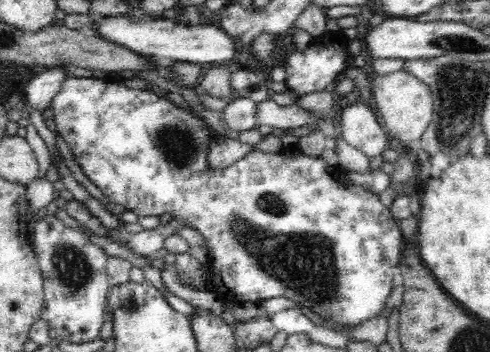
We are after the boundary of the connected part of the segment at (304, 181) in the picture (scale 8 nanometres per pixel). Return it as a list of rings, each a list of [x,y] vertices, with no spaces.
[[[67,77],[60,86],[59,92],[53,97],[53,100],[50,102],[53,116],[55,118],[53,120],[57,125],[57,132],[69,145],[71,148],[71,153],[75,156],[75,161],[81,169],[83,173],[89,177],[89,179],[102,191],[105,199],[109,202],[113,202],[114,204],[119,204],[123,206],[123,209],[133,211],[138,216],[154,216],[159,217],[161,214],[165,214],[165,212],[169,212],[172,214],[174,218],[178,218],[179,221],[184,222],[186,226],[189,226],[198,231],[198,233],[205,238],[206,248],[209,252],[209,269],[210,269],[210,279],[209,286],[210,290],[216,293],[223,301],[231,302],[234,301],[238,304],[244,302],[254,302],[257,304],[257,300],[269,300],[269,298],[277,298],[277,296],[285,296],[287,298],[291,298],[291,300],[295,300],[295,302],[301,302],[303,306],[307,306],[307,308],[311,308],[315,314],[321,314],[323,318],[329,318],[329,320],[337,320],[341,326],[335,326],[335,329],[341,329],[341,331],[346,332],[349,327],[354,327],[359,322],[375,318],[379,316],[381,310],[385,307],[385,300],[387,300],[387,296],[389,296],[393,286],[393,270],[398,267],[400,264],[400,260],[402,259],[402,246],[403,246],[403,237],[402,230],[398,225],[398,221],[391,216],[391,211],[388,206],[385,206],[381,203],[380,196],[374,194],[373,192],[367,192],[361,186],[349,184],[346,180],[344,182],[339,182],[337,178],[333,178],[329,172],[327,172],[327,166],[329,164],[325,164],[325,161],[319,158],[314,158],[313,156],[308,156],[307,154],[293,154],[293,152],[283,152],[283,154],[267,154],[267,152],[259,152],[259,150],[254,150],[253,152],[248,152],[243,158],[243,162],[237,162],[237,164],[232,164],[231,166],[226,166],[223,168],[215,168],[212,170],[211,163],[208,163],[208,155],[209,153],[209,142],[211,142],[211,132],[209,132],[209,127],[206,126],[206,123],[202,118],[197,118],[197,116],[193,116],[189,110],[185,110],[185,108],[179,108],[177,104],[173,104],[171,100],[167,100],[167,98],[161,98],[159,94],[155,94],[155,92],[151,92],[151,90],[137,90],[137,88],[127,88],[127,86],[123,86],[121,84],[113,84],[112,81],[107,80],[105,78],[100,79],[98,77]]]

